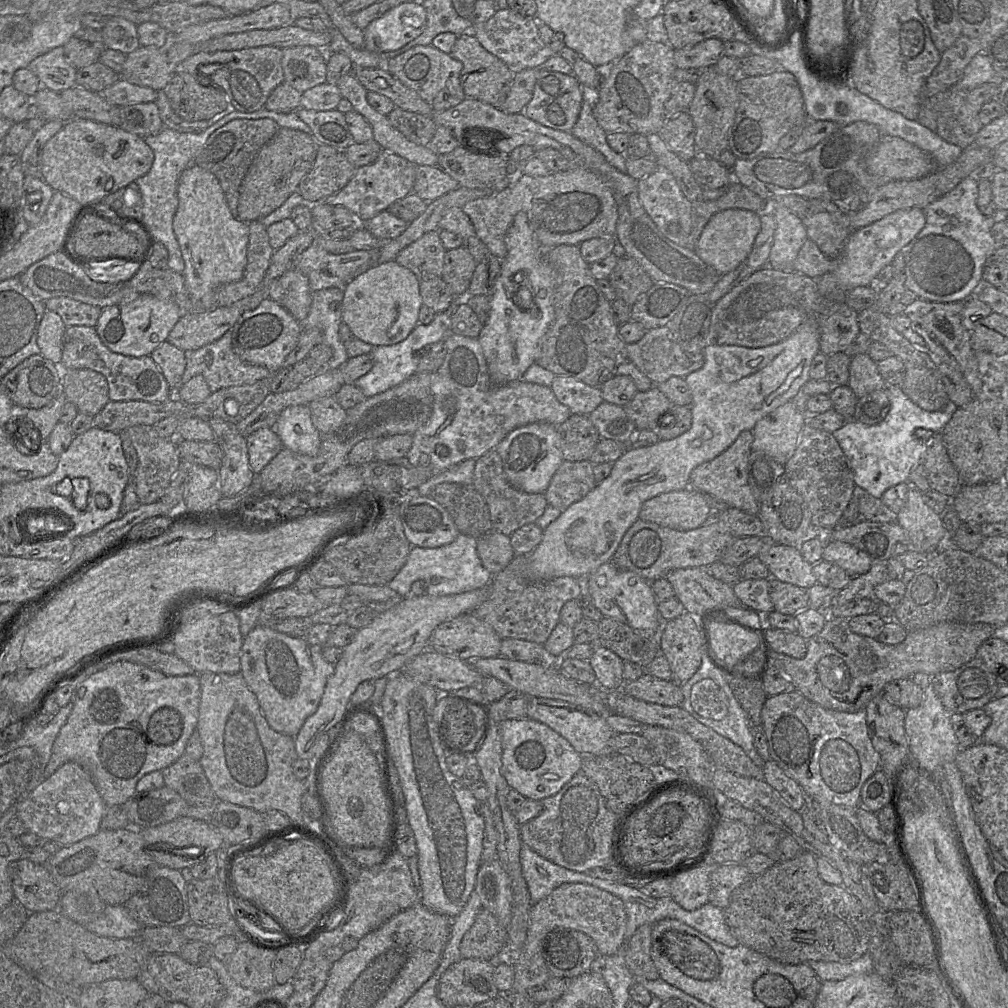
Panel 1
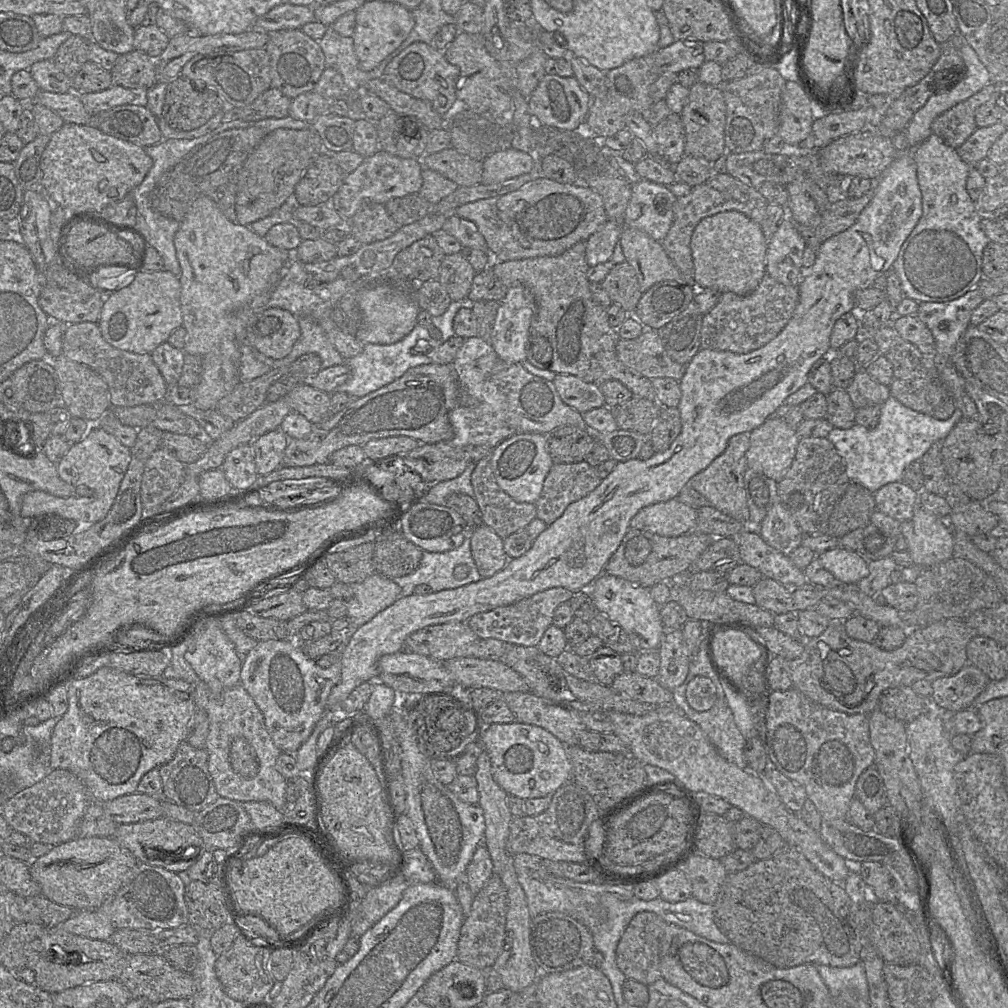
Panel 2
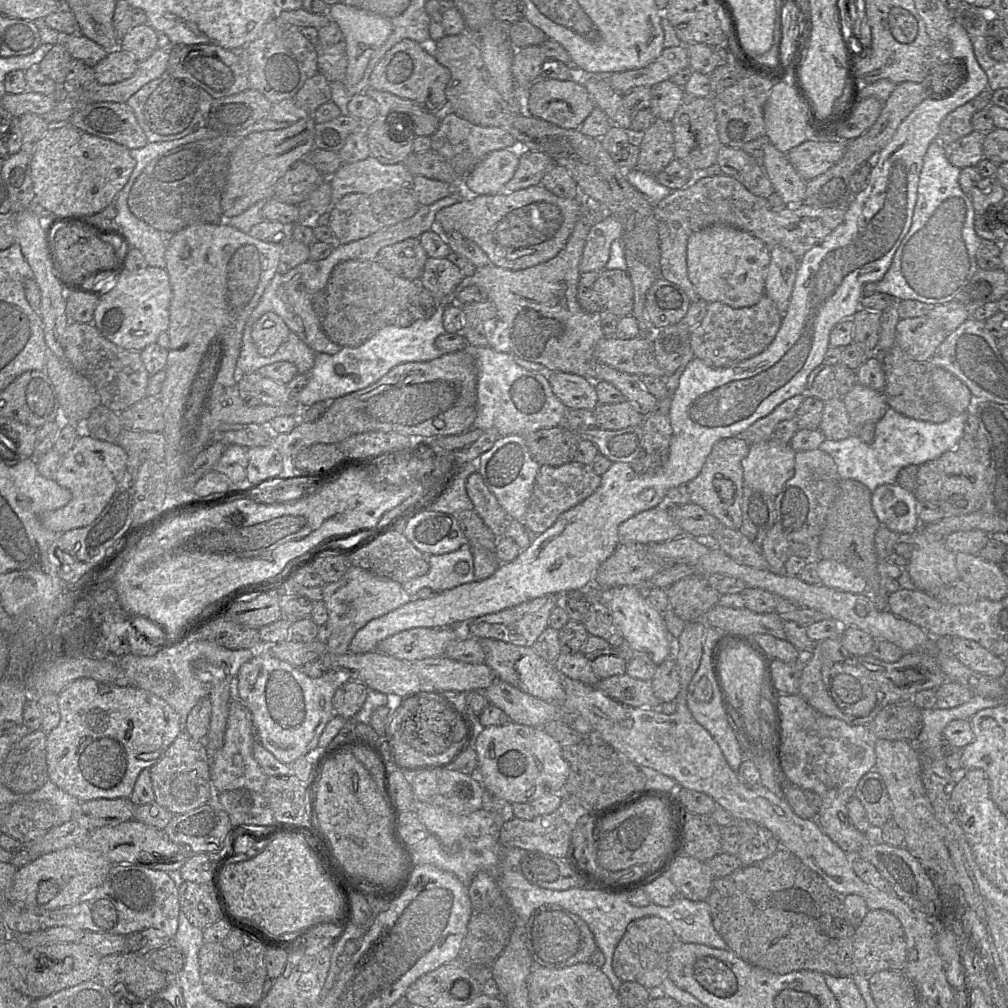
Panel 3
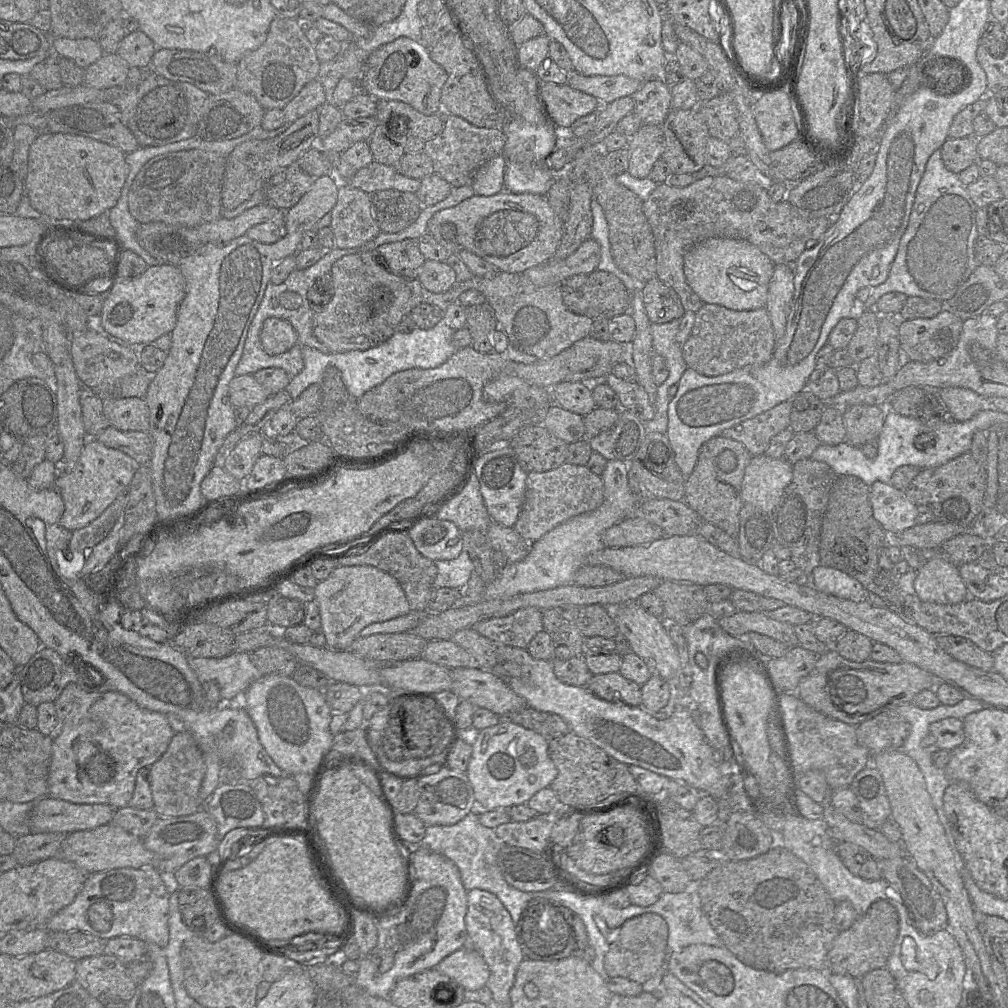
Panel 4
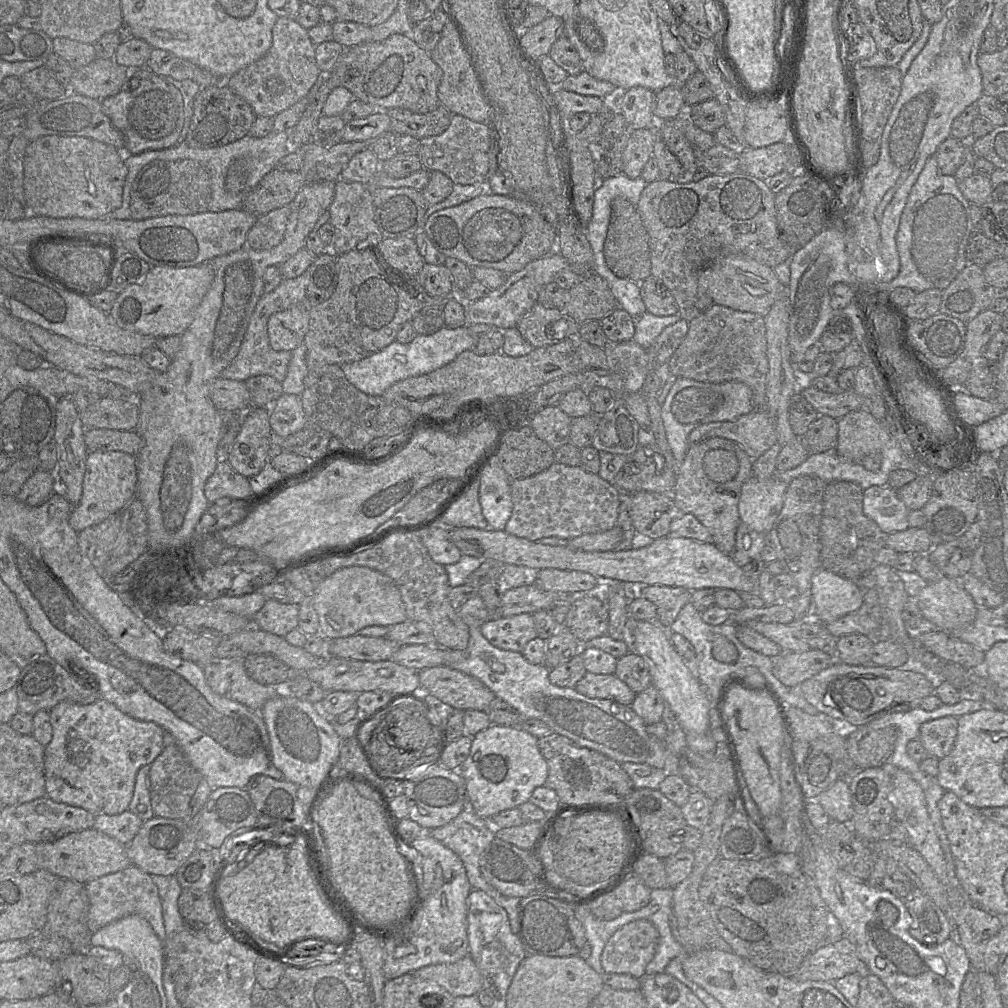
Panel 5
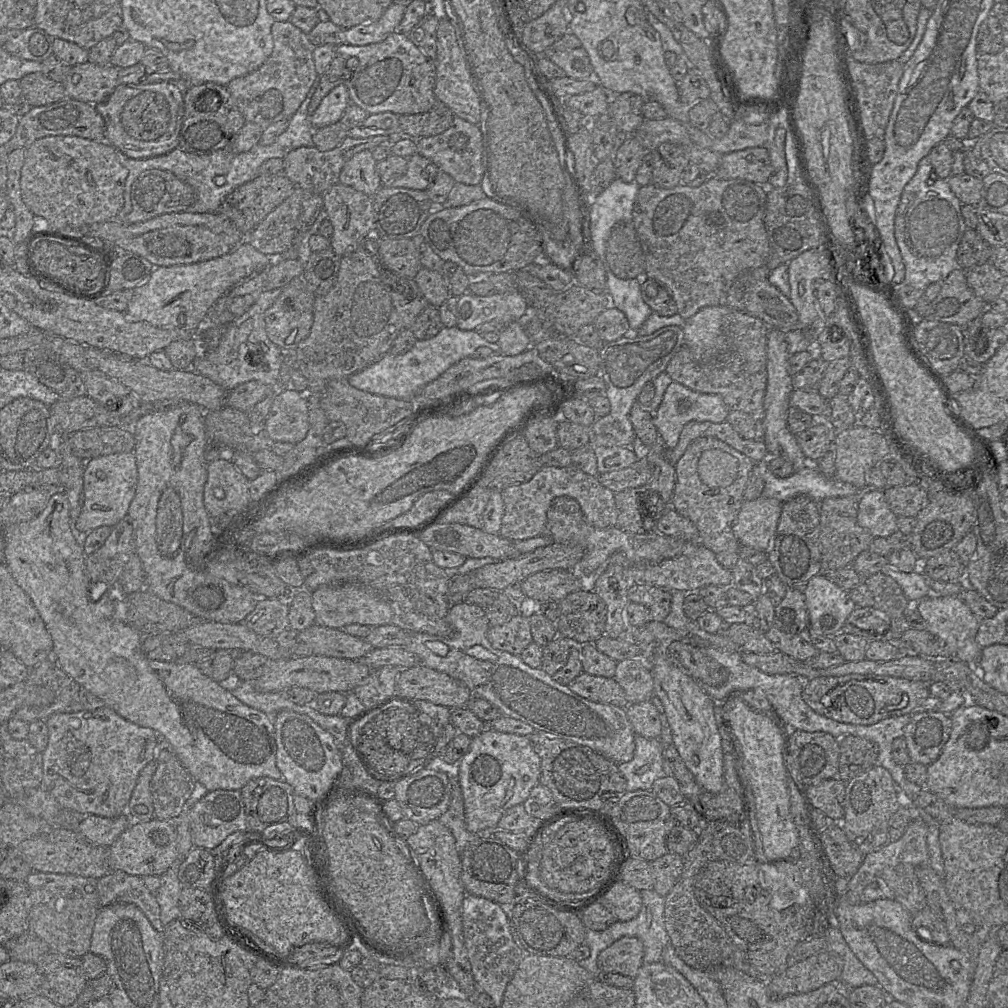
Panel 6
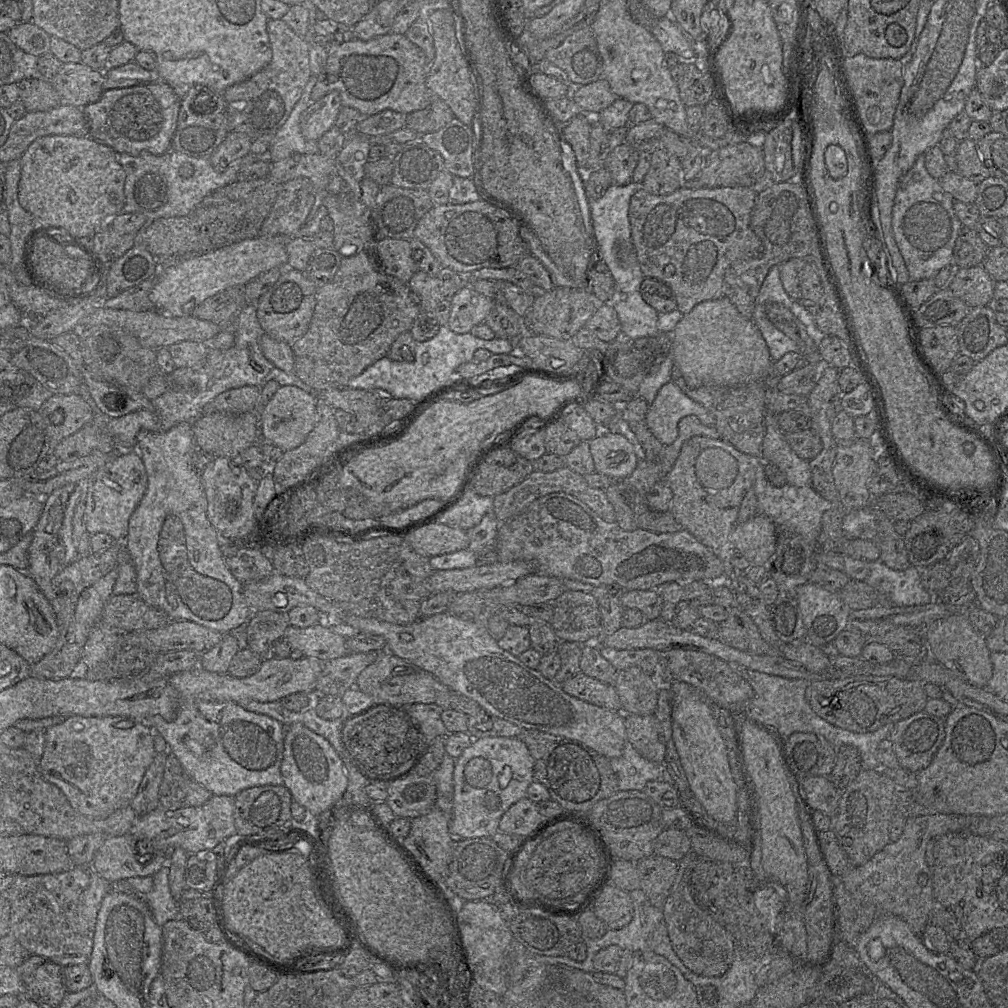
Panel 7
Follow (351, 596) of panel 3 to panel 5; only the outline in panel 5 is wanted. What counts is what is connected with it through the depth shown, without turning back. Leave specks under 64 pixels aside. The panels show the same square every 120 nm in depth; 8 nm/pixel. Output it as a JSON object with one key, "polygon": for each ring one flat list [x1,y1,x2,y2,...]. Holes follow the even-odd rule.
{"polygon":[[362,566,341,568,315,584,312,605,319,618,319,632,326,639,348,637,368,626,392,626,407,620,394,581,381,572]]}

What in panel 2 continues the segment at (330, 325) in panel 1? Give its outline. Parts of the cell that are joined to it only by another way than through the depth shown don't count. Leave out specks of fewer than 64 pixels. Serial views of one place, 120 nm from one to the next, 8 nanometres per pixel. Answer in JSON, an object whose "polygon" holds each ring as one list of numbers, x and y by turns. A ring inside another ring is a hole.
{"polygon":[[298,317,300,336,303,330,303,341,296,346,294,352,289,357,289,363,294,362,301,355,310,353,317,354,321,359,321,369,345,363,345,359,336,350,327,338,321,326,311,317]]}

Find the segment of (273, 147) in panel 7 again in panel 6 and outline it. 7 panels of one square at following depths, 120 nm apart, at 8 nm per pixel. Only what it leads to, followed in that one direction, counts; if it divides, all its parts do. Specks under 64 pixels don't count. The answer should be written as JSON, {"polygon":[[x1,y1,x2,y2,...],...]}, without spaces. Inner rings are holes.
{"polygon":[[319,78,314,81,304,101,289,119,286,130,281,133,275,141,278,145,288,151,298,147,314,145,312,140,313,127,310,123,310,117,308,116,308,106,318,85]]}

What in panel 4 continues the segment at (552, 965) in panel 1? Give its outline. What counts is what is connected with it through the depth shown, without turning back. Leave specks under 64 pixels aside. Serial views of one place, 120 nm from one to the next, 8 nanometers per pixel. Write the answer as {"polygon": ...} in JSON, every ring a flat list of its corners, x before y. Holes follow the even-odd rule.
{"polygon":[[533,898,523,909,516,924,516,936,524,959,551,961,581,957,589,946,582,919,570,909,547,898]]}

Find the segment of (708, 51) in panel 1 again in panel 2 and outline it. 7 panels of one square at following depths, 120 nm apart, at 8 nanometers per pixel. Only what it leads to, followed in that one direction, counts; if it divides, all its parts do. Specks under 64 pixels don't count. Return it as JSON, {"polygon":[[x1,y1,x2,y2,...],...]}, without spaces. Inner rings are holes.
{"polygon":[[678,40,655,52,656,74,665,72,678,74,685,69,699,69,705,62,704,42]]}

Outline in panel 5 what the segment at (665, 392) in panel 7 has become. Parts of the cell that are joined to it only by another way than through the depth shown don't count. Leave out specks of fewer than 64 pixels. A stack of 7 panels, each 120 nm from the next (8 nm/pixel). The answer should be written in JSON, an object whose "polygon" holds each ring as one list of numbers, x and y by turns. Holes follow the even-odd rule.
{"polygon":[[675,378,671,390,661,406,661,416,669,449,676,464,682,462,686,455,688,436,693,429,707,423,733,421,755,409,752,391,742,382,710,383,689,378]]}

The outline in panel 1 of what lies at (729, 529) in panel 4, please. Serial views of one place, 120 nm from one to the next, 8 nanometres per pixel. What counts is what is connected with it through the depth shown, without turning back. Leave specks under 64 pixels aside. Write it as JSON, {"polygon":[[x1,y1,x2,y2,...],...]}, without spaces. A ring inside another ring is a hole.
{"polygon":[[742,431,724,452,692,470,689,487,725,502,730,508,758,515,760,503,756,500,748,483,748,459,753,441,753,431]]}

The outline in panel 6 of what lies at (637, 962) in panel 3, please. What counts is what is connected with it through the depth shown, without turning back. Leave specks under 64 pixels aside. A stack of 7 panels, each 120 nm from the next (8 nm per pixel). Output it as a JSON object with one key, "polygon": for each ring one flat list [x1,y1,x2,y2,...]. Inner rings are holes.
{"polygon":[[622,937,602,950,597,957,599,971,634,979,643,964,643,945,636,937]]}

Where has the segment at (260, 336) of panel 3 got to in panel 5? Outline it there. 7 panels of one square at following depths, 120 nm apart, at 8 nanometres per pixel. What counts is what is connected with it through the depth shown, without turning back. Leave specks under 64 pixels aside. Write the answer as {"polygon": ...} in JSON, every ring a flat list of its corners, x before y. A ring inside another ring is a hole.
{"polygon":[[299,302,272,314,267,324,271,348,275,351,293,351,300,346,309,329,309,315,307,302]]}

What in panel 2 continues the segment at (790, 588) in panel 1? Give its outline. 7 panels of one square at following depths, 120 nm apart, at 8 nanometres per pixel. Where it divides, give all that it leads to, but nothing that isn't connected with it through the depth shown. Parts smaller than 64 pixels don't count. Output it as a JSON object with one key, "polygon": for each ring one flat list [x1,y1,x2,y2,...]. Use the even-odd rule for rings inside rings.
{"polygon":[[762,578,754,587,755,604,774,615,795,612,793,590,771,578]]}

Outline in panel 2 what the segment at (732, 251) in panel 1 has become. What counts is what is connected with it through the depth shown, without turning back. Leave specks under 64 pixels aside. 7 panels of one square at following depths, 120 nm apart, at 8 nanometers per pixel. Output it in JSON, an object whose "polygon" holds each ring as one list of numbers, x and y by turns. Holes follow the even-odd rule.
{"polygon":[[726,211,703,218,693,231,690,248,697,288,746,296,758,287,766,274,768,243,761,225,741,212]]}

